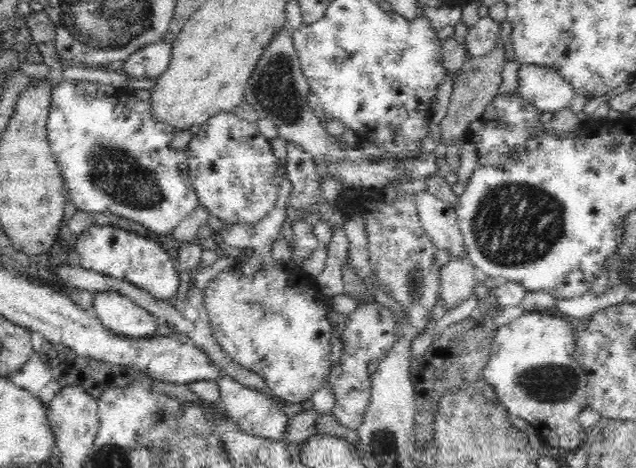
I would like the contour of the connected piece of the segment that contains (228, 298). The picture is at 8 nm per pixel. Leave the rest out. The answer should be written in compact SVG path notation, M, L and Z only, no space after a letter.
M285 181L279 190L277 204L264 218L256 222L228 222L220 230L223 241L236 249L250 248L248 254L232 258L232 266L220 272L203 289L204 308L209 316L210 332L222 353L243 367L260 375L274 394L294 404L312 399L320 388L322 380L331 372L332 360L332 323L330 322L325 296L322 294L316 278L308 275L303 268L294 264L278 264L272 248L280 238L280 230L287 218L289 184Z

